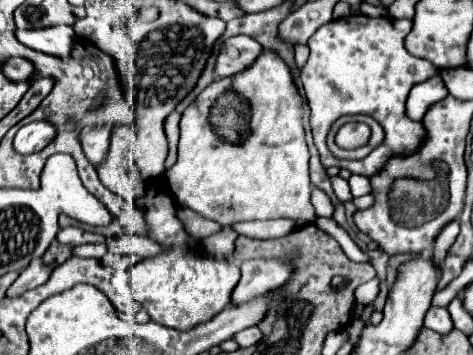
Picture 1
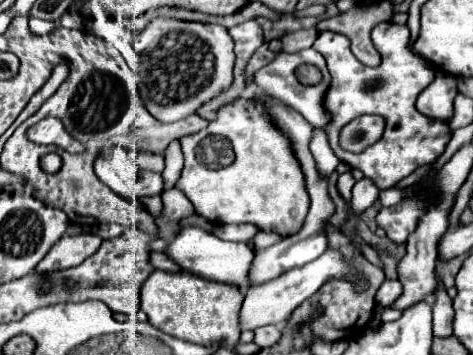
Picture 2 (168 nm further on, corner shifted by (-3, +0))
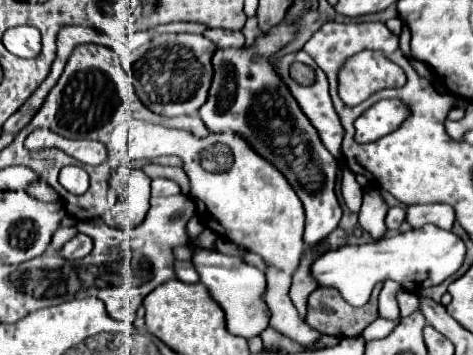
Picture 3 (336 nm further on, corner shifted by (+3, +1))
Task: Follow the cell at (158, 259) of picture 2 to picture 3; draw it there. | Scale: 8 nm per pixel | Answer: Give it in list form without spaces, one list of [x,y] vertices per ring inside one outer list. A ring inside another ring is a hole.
[[[175,261],[173,269],[175,269],[177,279],[181,279],[181,281],[187,281],[187,283],[197,283],[199,281],[199,275],[193,269],[191,261]]]

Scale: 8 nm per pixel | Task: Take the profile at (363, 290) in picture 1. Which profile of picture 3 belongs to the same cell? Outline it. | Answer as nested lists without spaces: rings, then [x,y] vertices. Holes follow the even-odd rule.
[[[401,289],[401,291],[397,293],[397,303],[399,303],[399,309],[401,309],[401,317],[411,315],[411,313],[417,311],[417,307],[419,307],[417,295],[411,295],[411,293],[405,291],[405,289]]]

